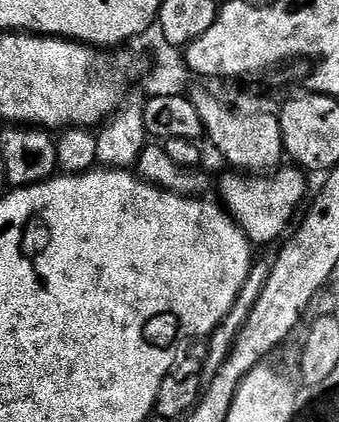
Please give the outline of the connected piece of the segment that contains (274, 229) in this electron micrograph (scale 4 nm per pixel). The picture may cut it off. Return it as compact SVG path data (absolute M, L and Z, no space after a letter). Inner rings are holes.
M285 167L264 176L227 172L231 174L225 175L219 184L220 201L224 209L254 245L269 244L277 239L305 196L306 175L298 167Z

